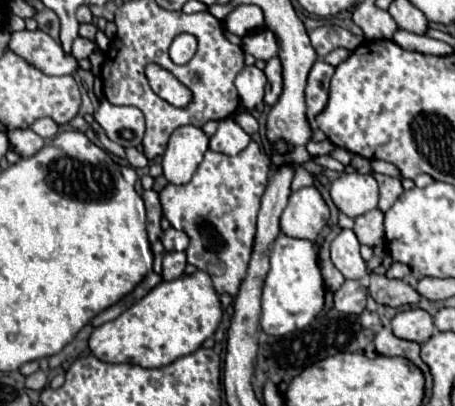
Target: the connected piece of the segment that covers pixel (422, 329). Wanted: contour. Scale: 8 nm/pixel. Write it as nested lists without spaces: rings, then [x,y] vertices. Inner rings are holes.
[[[423,309],[399,311],[393,317],[391,327],[397,337],[407,339],[407,341],[415,341],[415,343],[425,343],[435,331],[433,317]]]

